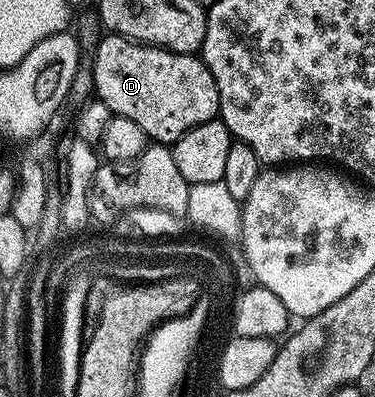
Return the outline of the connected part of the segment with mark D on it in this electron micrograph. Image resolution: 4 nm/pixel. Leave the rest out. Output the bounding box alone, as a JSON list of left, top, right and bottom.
[91,33,221,145]

